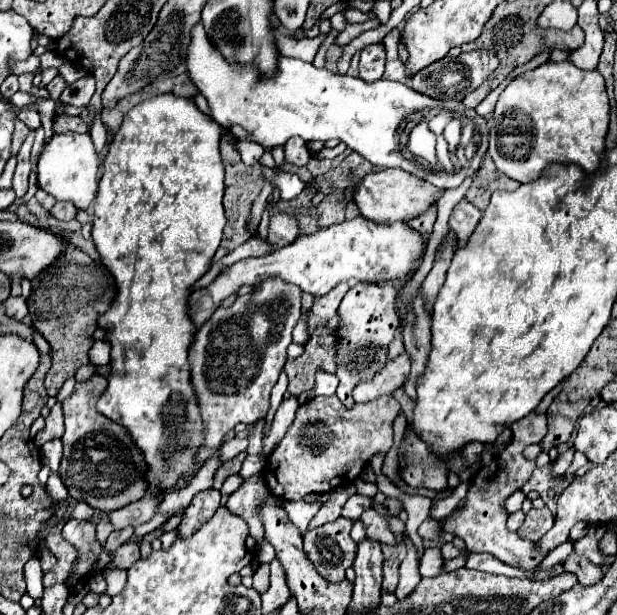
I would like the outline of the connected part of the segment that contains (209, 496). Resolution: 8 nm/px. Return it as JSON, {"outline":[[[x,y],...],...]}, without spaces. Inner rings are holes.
{"outline":[[[207,489],[197,493],[197,497],[185,509],[181,523],[177,525],[177,537],[189,537],[195,531],[199,531],[201,525],[215,515],[215,511],[219,509],[219,501],[221,501],[221,493],[217,489]]]}

